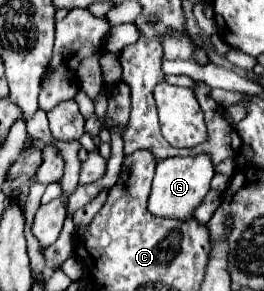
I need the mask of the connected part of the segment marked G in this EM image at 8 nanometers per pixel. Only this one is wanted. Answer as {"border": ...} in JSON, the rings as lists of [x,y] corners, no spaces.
{"border":[[[206,154],[160,160],[154,182],[152,182],[150,202],[148,202],[150,212],[154,216],[162,216],[162,218],[180,218],[180,220],[192,218],[196,206],[202,202],[202,198],[210,190],[212,176],[214,176],[214,166],[212,166],[210,156],[206,156]]]}

